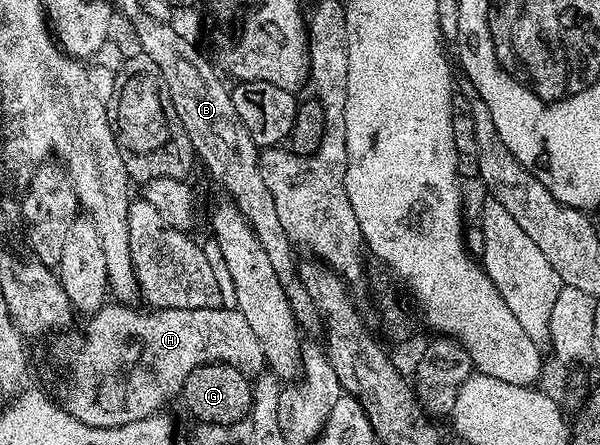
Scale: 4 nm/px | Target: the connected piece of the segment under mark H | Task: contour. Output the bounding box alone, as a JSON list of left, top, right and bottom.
[48,303,266,429]

